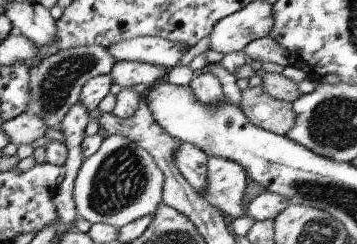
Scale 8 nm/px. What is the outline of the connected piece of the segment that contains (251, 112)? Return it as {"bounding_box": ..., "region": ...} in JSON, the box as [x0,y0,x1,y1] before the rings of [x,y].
{"bounding_box":[238,82,295,135],"region":[[[257,82],[240,92],[238,107],[245,118],[256,127],[285,135],[293,126],[295,113],[290,102],[267,96]]]}

